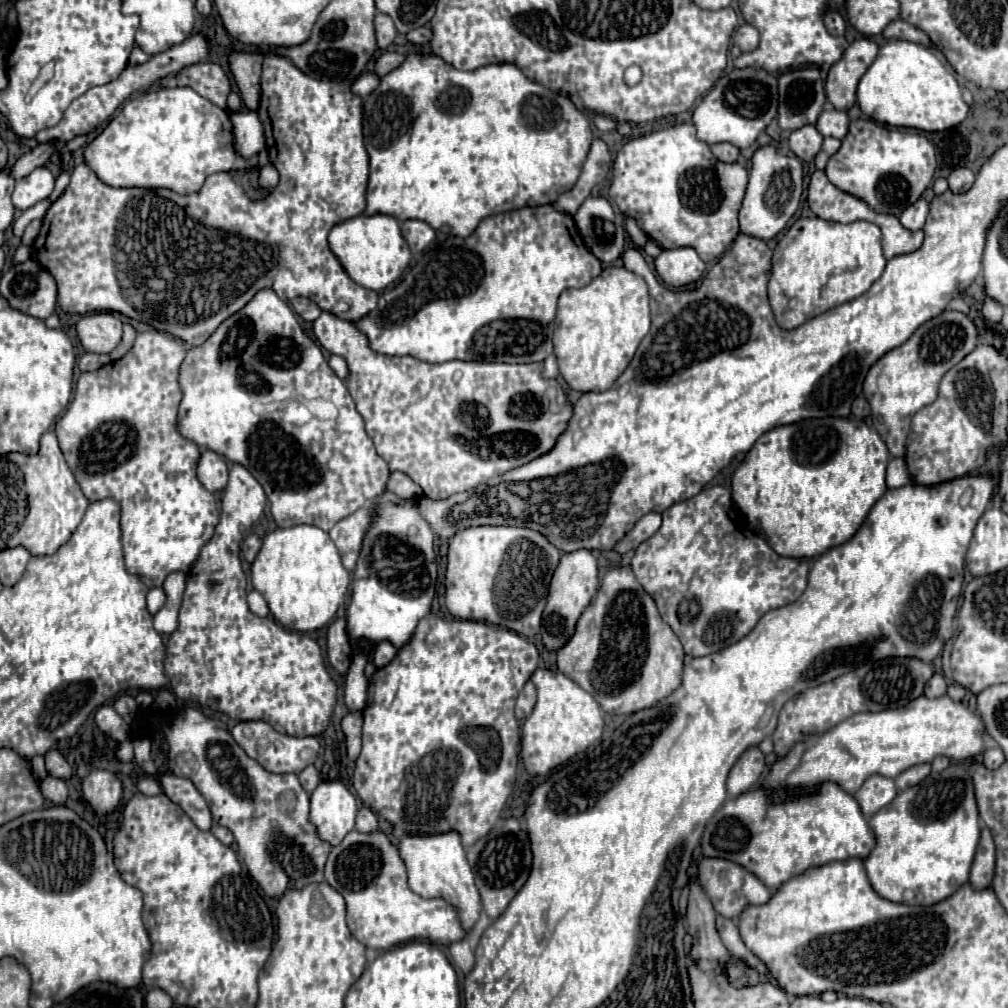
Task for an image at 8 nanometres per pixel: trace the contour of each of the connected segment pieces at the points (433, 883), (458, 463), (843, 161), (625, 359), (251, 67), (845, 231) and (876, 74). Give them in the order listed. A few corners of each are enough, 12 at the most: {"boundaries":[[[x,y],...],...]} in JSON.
{"boundaries":[[[404,834],[410,890],[448,900],[470,930],[478,888],[460,834]],[[314,334],[376,452],[424,496],[554,448],[572,404],[542,362],[426,364]],[[856,120],[826,176],[900,216],[930,186],[924,134]],[[606,266],[560,294],[554,354],[606,392],[648,330],[644,278]],[[230,52],[228,68],[244,104],[256,110],[264,52]],[[800,218],[776,244],[782,330],[862,296],[882,274],[876,224]],[[906,40],[878,50],[860,110],[926,132],[968,114],[936,52]]]}

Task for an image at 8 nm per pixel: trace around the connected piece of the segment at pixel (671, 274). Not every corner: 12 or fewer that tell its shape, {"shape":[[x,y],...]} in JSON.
{"shape":[[694,248],[662,250],[654,268],[664,284],[696,282],[706,264]]}

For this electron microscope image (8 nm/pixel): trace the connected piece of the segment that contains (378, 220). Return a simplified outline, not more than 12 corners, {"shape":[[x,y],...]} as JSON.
{"shape":[[386,214],[334,226],[329,248],[375,292],[410,264],[400,224]]}

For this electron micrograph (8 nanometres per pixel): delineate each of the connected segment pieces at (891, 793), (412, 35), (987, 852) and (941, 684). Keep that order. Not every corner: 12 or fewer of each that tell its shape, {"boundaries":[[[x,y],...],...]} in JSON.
{"boundaries":[[[874,774],[854,794],[872,816],[894,800],[894,780]],[[428,26],[410,30],[406,40],[426,44],[432,38]],[[982,828],[972,862],[970,882],[986,888],[994,876],[994,840]],[[934,674],[926,684],[926,696],[946,694],[948,682],[942,674]]]}

